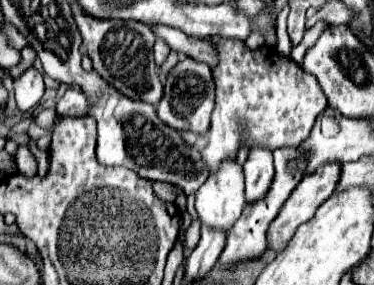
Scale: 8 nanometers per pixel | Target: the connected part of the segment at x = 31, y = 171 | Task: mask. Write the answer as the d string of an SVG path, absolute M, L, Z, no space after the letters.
M21 145L17 149L17 169L25 177L35 177L37 175L37 159L33 157L33 153L25 145Z

